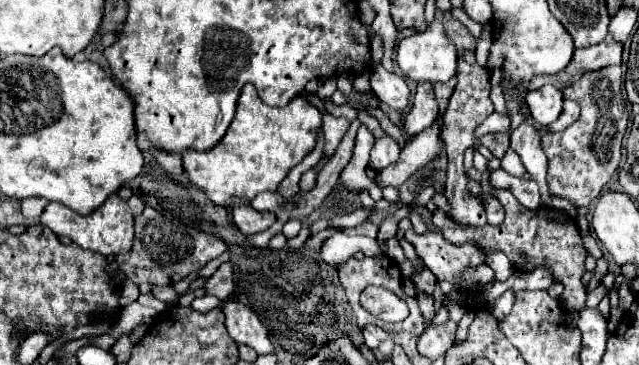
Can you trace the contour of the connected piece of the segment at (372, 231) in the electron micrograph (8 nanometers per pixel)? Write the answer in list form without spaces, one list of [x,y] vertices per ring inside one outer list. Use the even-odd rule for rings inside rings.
[[[364,222],[354,228],[344,228],[342,230],[342,233],[349,235],[349,236],[365,235],[370,238],[377,239],[378,226],[370,222]]]

